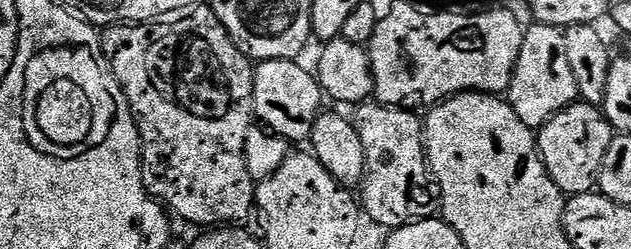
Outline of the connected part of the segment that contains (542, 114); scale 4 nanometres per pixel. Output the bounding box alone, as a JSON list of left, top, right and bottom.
[509,23,579,130]

